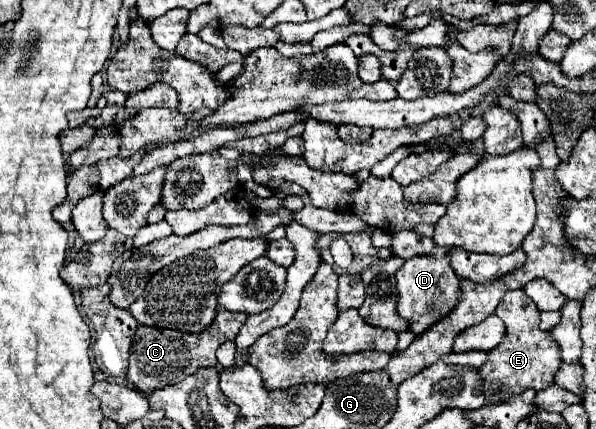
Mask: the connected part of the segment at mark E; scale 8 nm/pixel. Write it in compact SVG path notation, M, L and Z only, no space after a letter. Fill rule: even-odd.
M511 290L503 296L495 314L505 322L507 332L497 348L489 352L489 360L479 368L485 380L485 400L487 404L503 402L513 394L521 394L527 388L543 390L553 384L553 374L561 366L559 346L549 332L539 330L539 310L525 296L523 290Z

